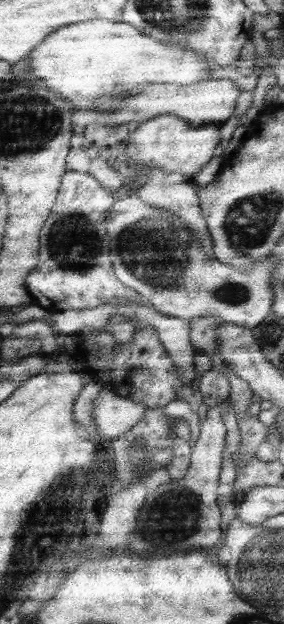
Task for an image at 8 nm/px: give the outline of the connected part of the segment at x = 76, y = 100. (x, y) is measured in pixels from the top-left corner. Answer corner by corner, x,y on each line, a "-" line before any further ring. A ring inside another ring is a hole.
88,20
60,28
48,36
32,54
32,74
46,82
50,92
64,96
76,110
110,110
116,102
118,90
134,92
150,84
194,86
210,82
208,68
214,70
210,60
202,60
194,50
178,50
184,46
164,46
160,40
144,36
138,28
124,22

